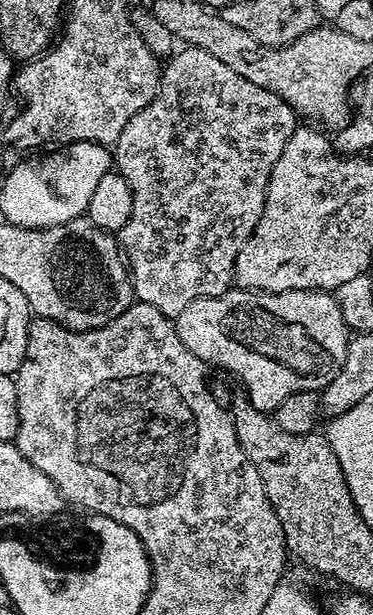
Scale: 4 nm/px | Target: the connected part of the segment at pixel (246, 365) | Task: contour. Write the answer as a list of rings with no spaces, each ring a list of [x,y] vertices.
[[[231,289],[216,297],[192,301],[192,305],[188,305],[188,309],[184,309],[184,313],[176,317],[178,336],[180,341],[184,341],[184,345],[188,345],[188,349],[196,353],[196,357],[200,357],[207,365],[214,366],[215,363],[216,366],[231,371],[243,383],[239,384],[244,388],[252,406],[273,413],[285,399],[302,391],[302,333],[304,331],[314,337],[314,347],[316,347],[308,355],[318,353],[320,357],[324,345],[328,357],[326,363],[330,365],[336,359],[340,361],[340,357],[345,357],[348,353],[352,331],[346,328],[346,315],[342,312],[341,305],[333,299],[334,297],[328,291],[272,293]]]

